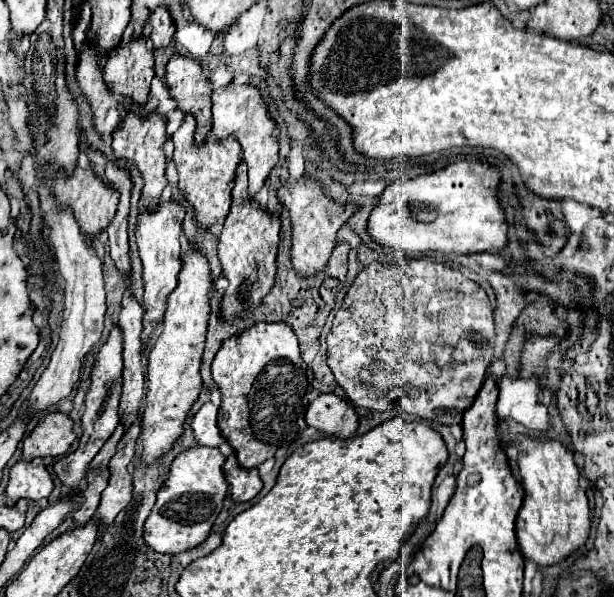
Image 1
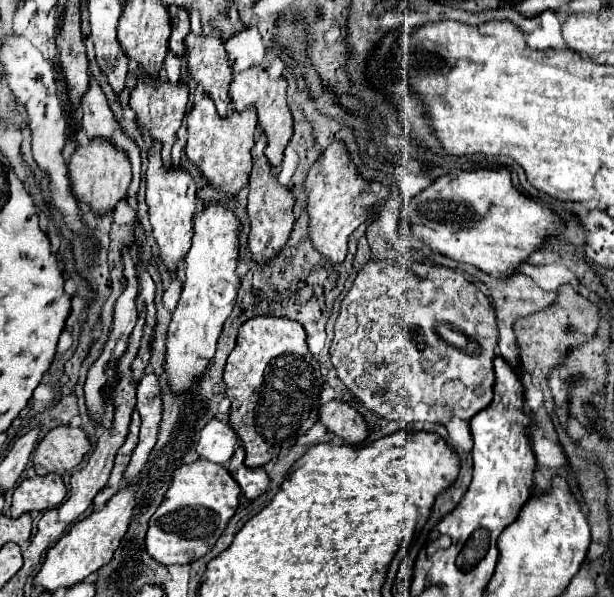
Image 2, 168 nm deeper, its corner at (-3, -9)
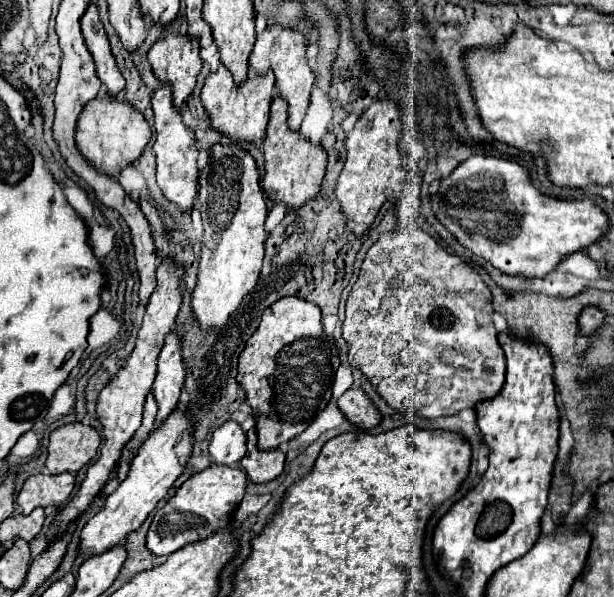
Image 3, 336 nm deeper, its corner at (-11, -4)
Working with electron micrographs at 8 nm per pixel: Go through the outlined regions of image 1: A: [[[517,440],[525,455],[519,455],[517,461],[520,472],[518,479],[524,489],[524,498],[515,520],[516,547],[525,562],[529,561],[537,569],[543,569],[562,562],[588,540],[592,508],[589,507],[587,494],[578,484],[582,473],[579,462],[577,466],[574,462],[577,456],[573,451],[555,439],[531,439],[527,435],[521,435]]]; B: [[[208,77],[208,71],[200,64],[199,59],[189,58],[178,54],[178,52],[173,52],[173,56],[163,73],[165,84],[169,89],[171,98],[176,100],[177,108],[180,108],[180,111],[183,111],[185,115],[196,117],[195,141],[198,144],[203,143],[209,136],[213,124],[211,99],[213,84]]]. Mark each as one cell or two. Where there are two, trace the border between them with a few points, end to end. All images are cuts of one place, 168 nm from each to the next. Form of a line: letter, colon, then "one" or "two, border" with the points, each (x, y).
A: one
B: one

